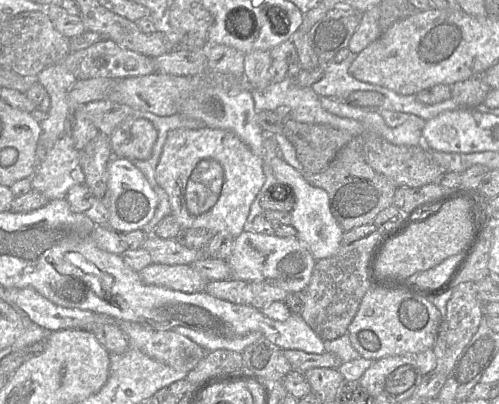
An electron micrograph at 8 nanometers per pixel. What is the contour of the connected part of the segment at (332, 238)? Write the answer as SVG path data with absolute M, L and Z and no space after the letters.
M280 155L270 160L272 172L277 181L291 187L295 195L295 205L291 213L291 225L296 229L296 237L311 252L316 260L335 255L344 234L333 216L327 192L309 184L303 173L287 164Z

